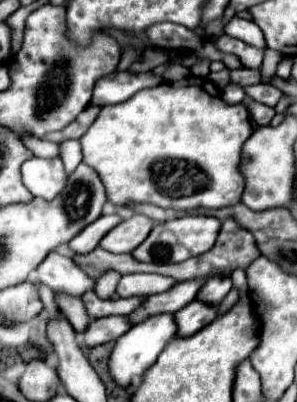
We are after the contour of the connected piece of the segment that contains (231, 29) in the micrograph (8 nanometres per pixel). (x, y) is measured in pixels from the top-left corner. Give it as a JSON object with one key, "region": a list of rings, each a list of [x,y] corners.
{"region":[[[235,16],[227,26],[225,26],[225,34],[239,38],[255,48],[265,48],[265,40],[263,40],[263,32],[257,24],[251,24],[249,20],[243,20],[239,16]]]}

